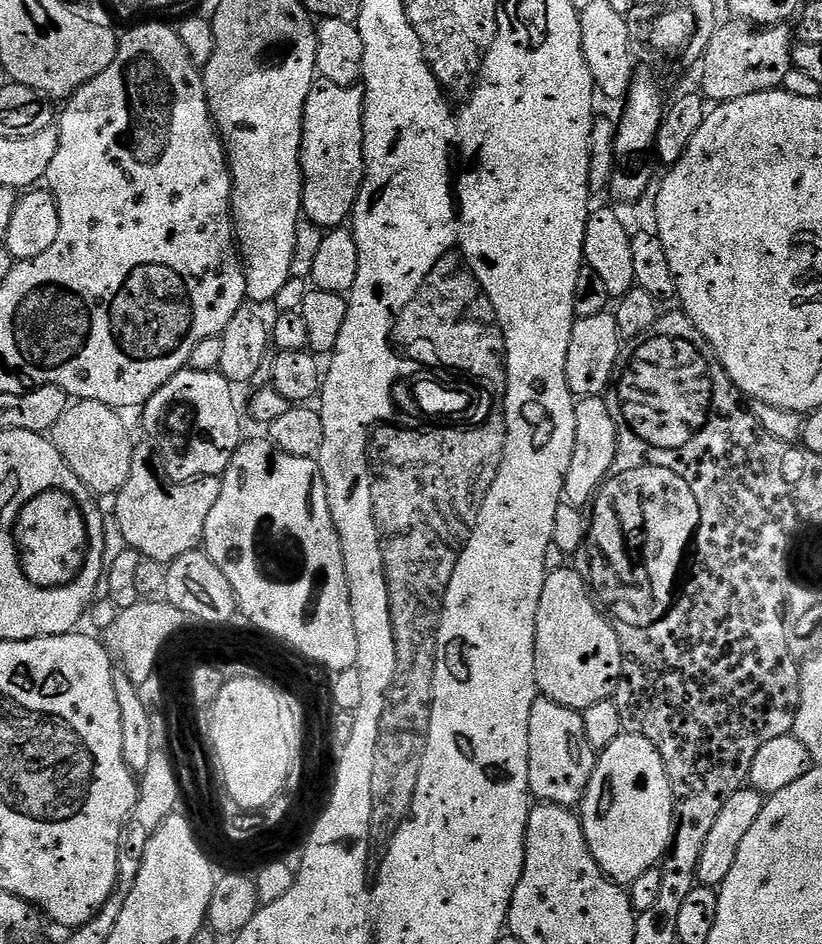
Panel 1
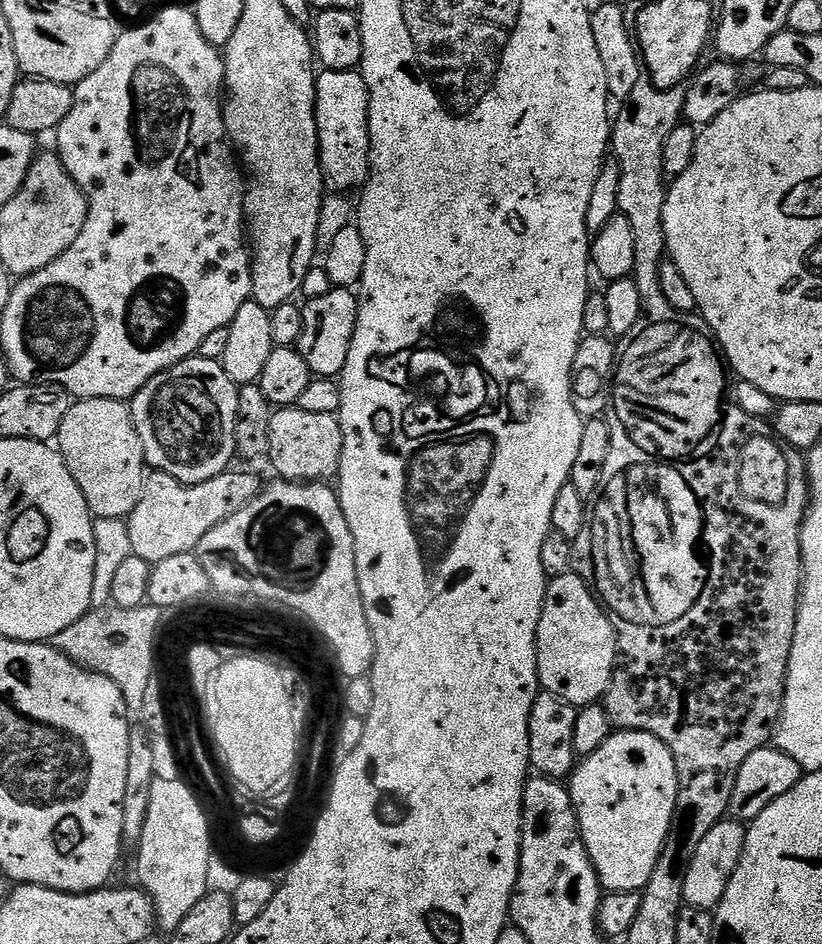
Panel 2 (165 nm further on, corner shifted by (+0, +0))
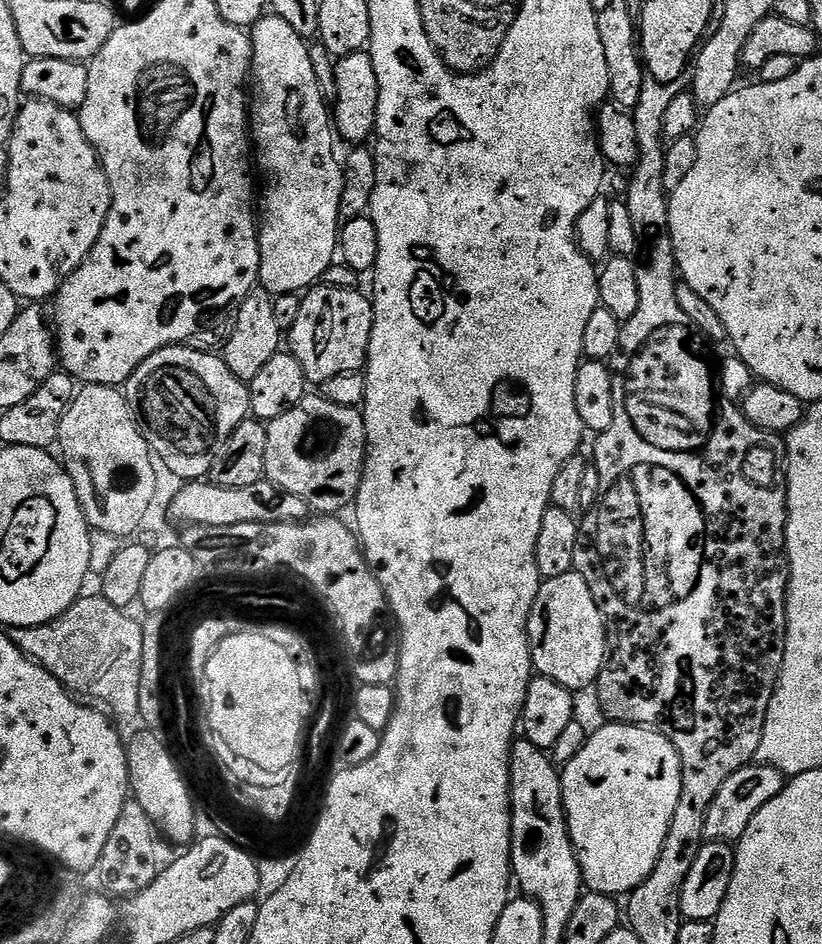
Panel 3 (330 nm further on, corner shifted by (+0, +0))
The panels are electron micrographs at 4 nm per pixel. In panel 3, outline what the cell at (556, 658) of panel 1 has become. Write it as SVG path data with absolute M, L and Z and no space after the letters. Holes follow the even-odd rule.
M573 570L562 574L562 578L550 578L541 583L528 619L528 645L532 651L533 669L539 675L558 682L558 686L566 686L573 694L580 694L583 688L591 689L595 685L608 655L608 629L594 602L594 594L590 594L590 586L579 571Z

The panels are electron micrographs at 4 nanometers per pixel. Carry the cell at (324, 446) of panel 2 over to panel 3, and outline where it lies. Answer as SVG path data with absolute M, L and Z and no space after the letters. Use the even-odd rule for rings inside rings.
M323 394L312 395L305 395L304 400L286 410L282 418L267 421L264 476L282 490L298 494L298 498L305 500L313 513L340 514L347 504L349 507L355 501L364 473L364 459L368 457L364 413L359 407L340 406Z

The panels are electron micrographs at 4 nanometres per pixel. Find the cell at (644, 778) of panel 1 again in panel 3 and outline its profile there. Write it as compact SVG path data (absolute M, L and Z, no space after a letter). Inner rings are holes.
M608 722L605 725L605 728L600 728L597 732L593 731L582 746L582 750L578 750L578 755L569 764L563 765L564 813L568 815L568 836L572 840L572 845L576 847L576 857L580 863L580 877L584 879L584 888L613 898L624 898L638 886L642 886L646 878L650 878L658 862L658 854L662 854L662 842L666 842L666 834L670 830L670 822L674 818L674 810L678 810L678 798L682 794L682 770L674 746L661 732L654 732L650 728L641 728L634 724Z

